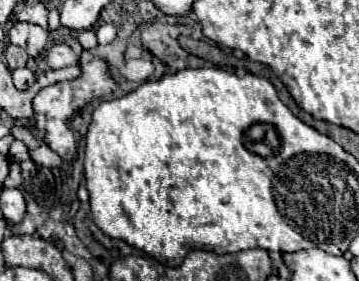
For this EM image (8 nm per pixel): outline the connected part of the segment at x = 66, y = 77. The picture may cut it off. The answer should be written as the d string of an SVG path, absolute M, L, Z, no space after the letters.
M80 65L76 67L64 67L64 69L58 69L58 71L48 71L50 75L54 75L54 79L50 77L50 83L58 83L58 81L72 81L80 75Z

